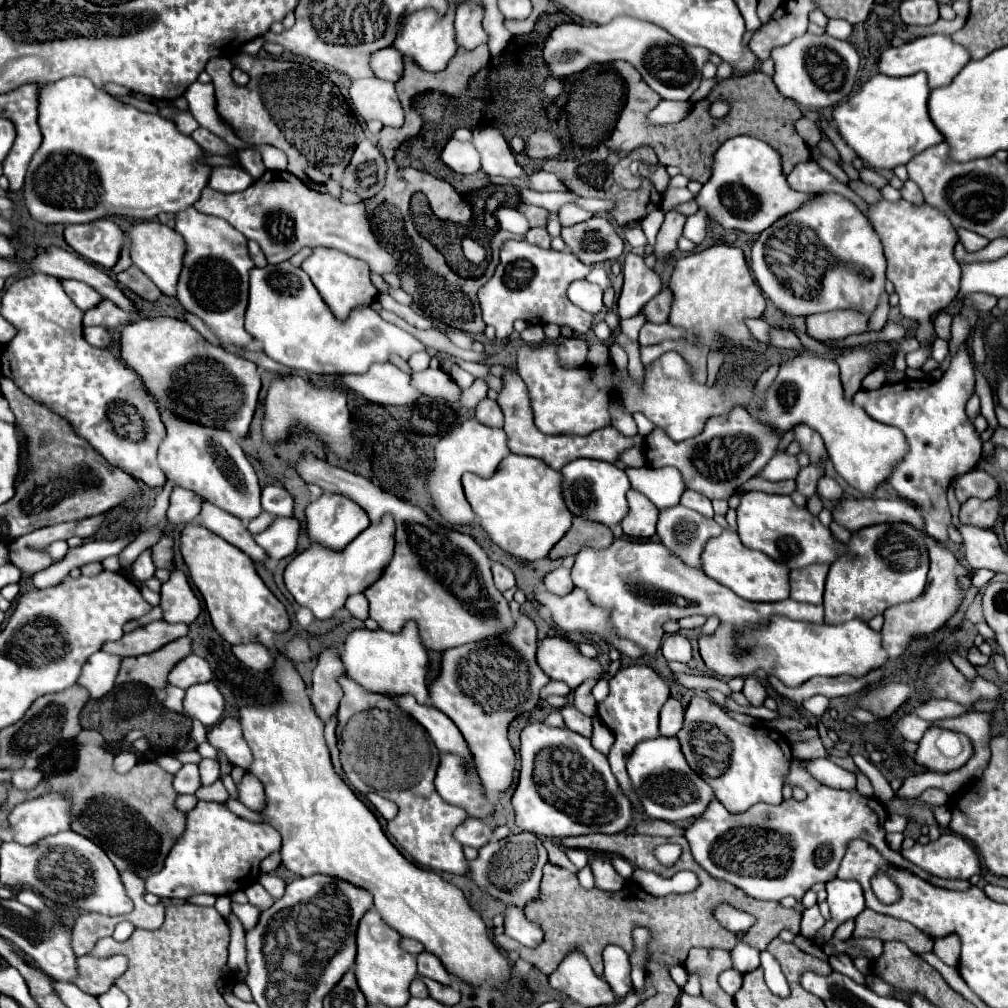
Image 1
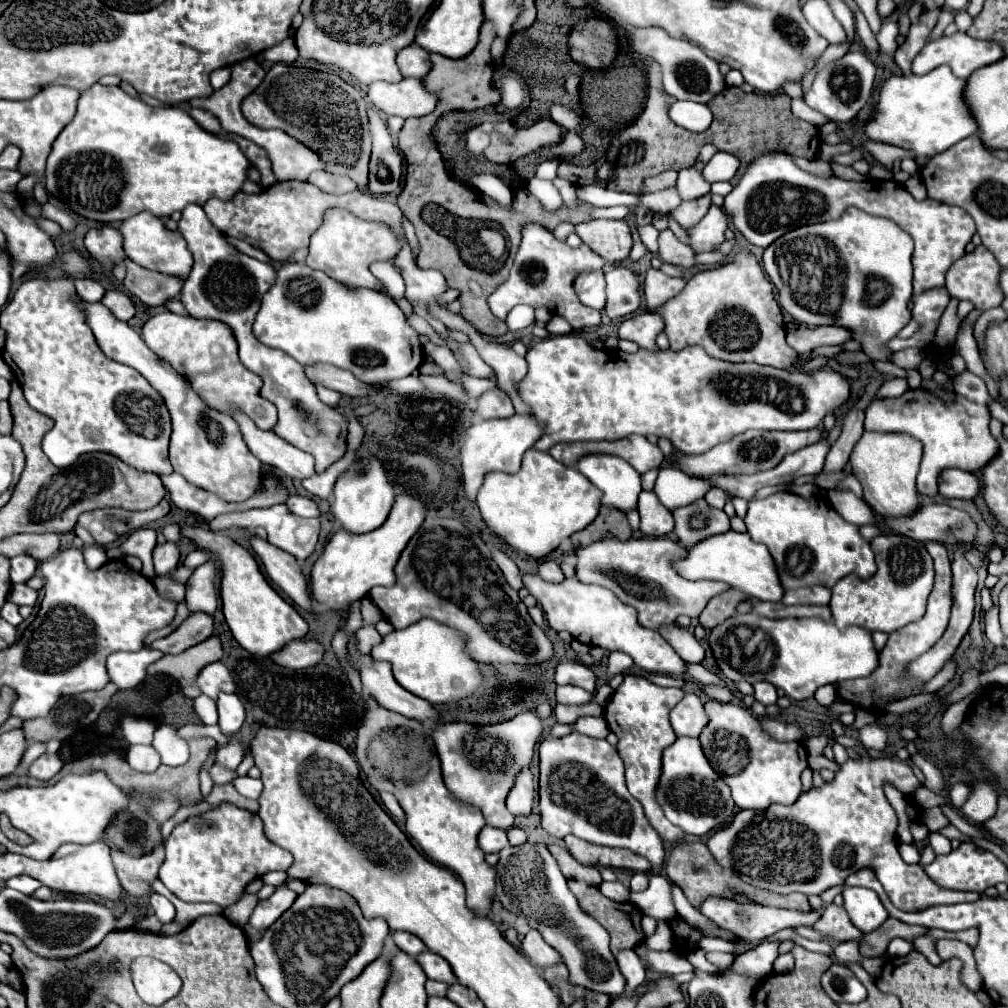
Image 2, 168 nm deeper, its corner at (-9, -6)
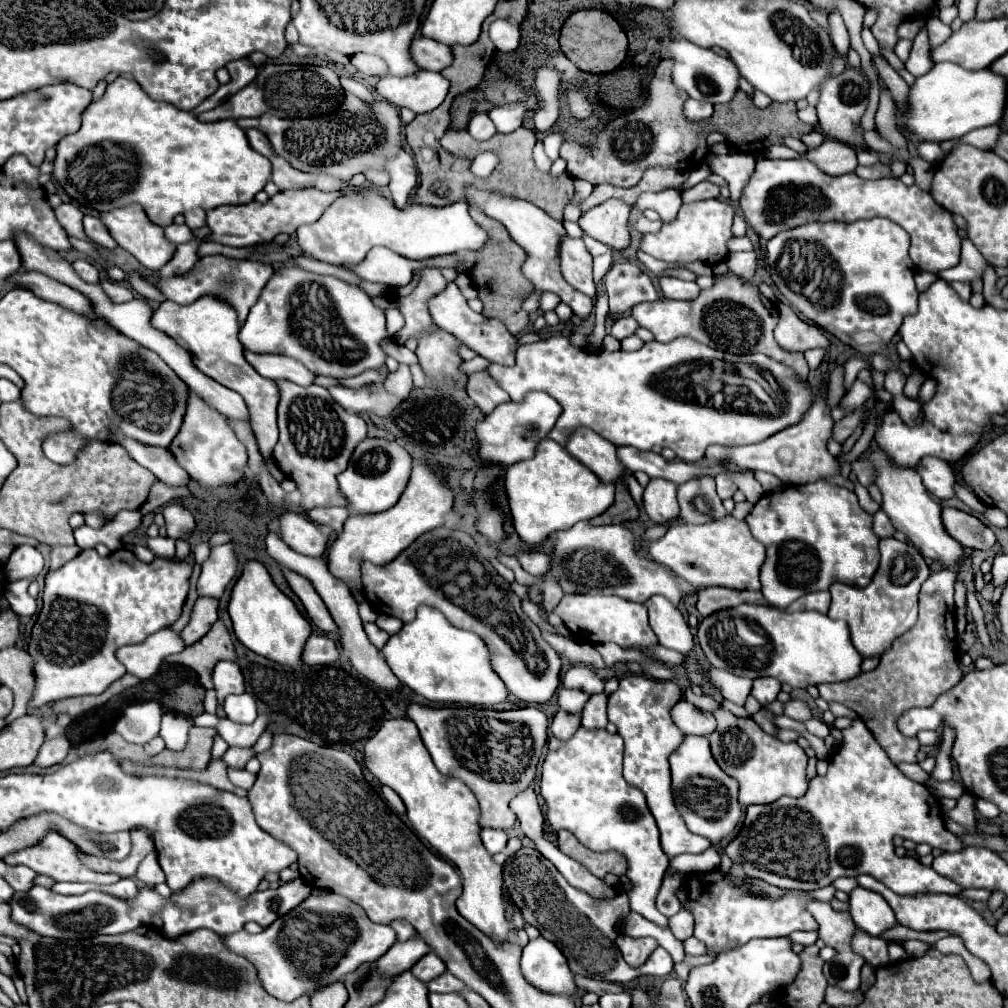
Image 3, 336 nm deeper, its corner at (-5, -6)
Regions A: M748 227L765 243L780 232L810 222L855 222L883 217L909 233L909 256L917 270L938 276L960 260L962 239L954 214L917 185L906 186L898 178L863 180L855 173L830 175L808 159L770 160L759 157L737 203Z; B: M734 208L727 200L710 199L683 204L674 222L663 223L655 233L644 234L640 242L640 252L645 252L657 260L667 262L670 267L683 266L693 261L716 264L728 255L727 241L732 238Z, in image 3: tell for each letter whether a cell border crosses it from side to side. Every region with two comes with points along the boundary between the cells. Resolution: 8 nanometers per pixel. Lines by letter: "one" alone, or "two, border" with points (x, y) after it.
A: one
B: one

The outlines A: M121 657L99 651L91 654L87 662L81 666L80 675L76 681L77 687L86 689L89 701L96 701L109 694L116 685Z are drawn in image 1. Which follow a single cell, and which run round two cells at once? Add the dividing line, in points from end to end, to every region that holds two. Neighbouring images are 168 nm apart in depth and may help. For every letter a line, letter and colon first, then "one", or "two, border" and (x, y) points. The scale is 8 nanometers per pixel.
A: one

